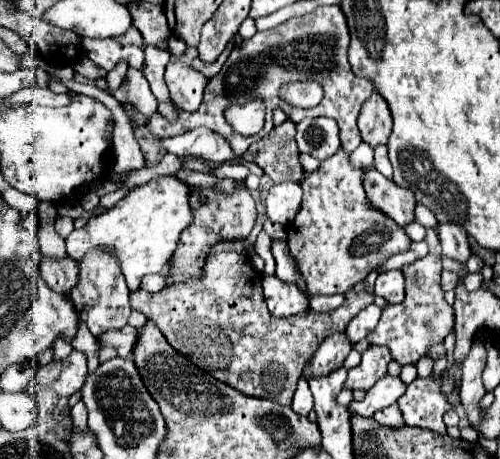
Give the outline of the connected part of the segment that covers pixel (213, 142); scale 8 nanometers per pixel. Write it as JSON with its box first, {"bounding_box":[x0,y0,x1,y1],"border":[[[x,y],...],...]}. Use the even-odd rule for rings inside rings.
{"bounding_box":[159,127,237,163],"border":[[[197,127],[187,133],[165,137],[159,141],[167,153],[173,153],[177,157],[191,155],[191,157],[201,157],[211,163],[225,163],[229,159],[237,161],[237,157],[229,149],[229,143],[207,127]]]}

